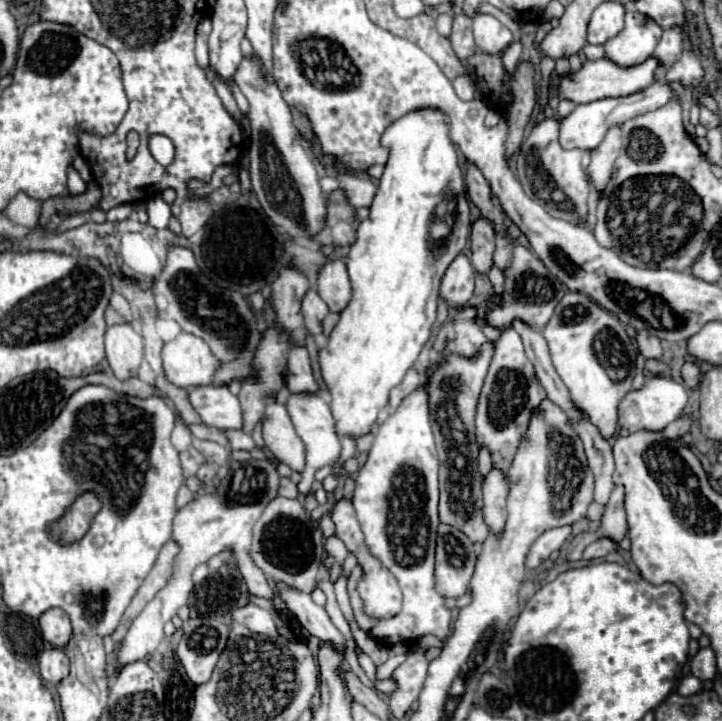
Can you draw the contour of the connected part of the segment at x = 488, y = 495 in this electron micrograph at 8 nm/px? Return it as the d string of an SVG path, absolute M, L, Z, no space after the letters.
M492 468L482 482L482 492L484 492L486 524L494 532L498 532L498 530L502 530L502 526L506 522L506 496L508 496L506 474L498 468Z

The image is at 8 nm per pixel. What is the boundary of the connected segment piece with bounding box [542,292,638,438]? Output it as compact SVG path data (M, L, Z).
M566 292L548 324L542 328L542 334L548 342L552 364L568 386L576 408L600 428L604 438L618 434L618 402L632 388L638 356L620 320L586 294Z

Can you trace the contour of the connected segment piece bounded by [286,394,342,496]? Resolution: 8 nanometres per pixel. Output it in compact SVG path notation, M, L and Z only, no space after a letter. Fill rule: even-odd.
M290 394L288 402L286 402L286 410L294 422L294 428L298 432L298 436L304 440L306 444L306 468L302 472L302 480L298 482L298 494L308 494L310 486L312 486L312 476L318 468L332 464L338 460L340 456L340 438L336 434L336 422L332 418L330 406L322 400L320 394Z

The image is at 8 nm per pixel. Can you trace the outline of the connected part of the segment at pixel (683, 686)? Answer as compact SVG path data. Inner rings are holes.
M686 676L678 686L680 696L692 696L692 694L698 694L700 690L702 690L702 682L694 676Z

